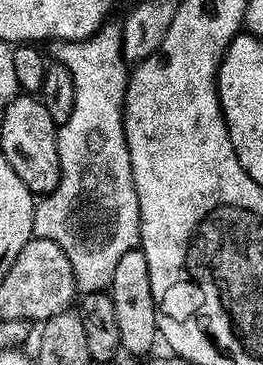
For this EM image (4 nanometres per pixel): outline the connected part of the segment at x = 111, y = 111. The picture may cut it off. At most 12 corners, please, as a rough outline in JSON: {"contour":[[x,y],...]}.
{"contour":[[122,30],[53,42],[76,104],[34,206],[81,293],[139,246]]}

